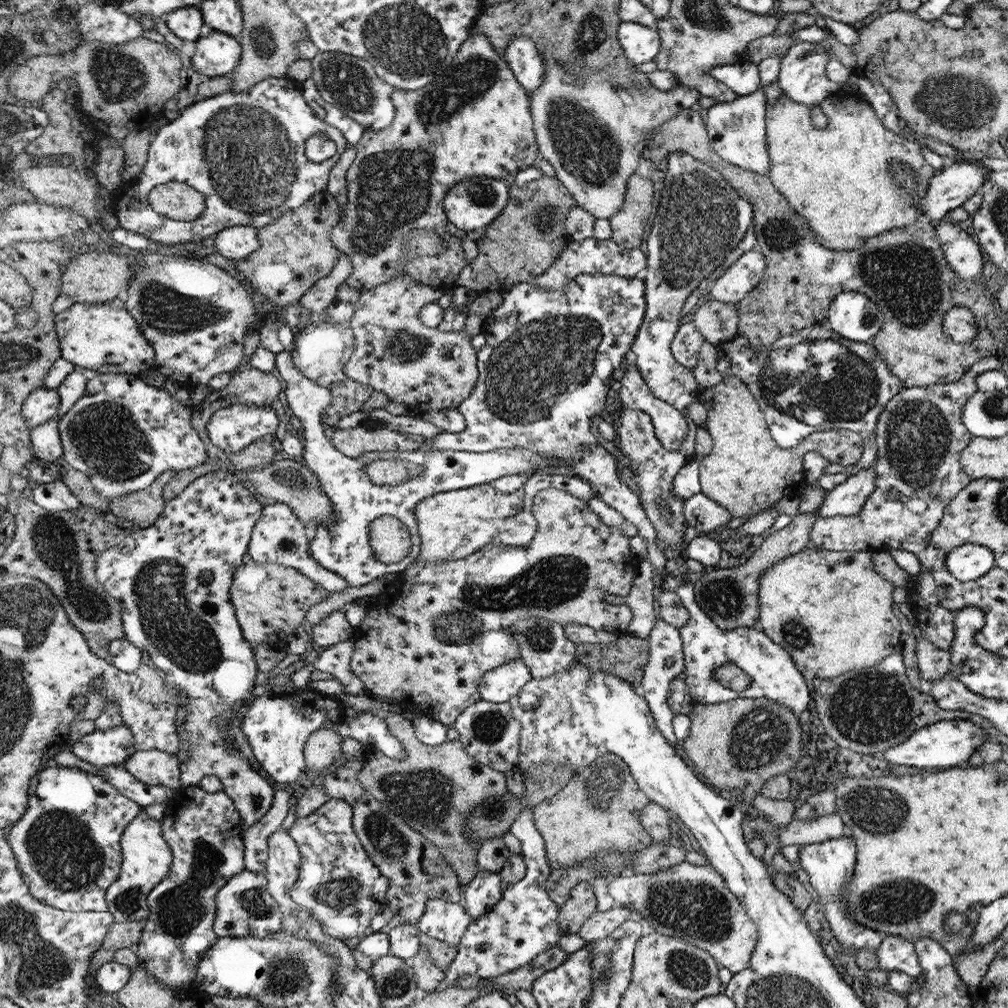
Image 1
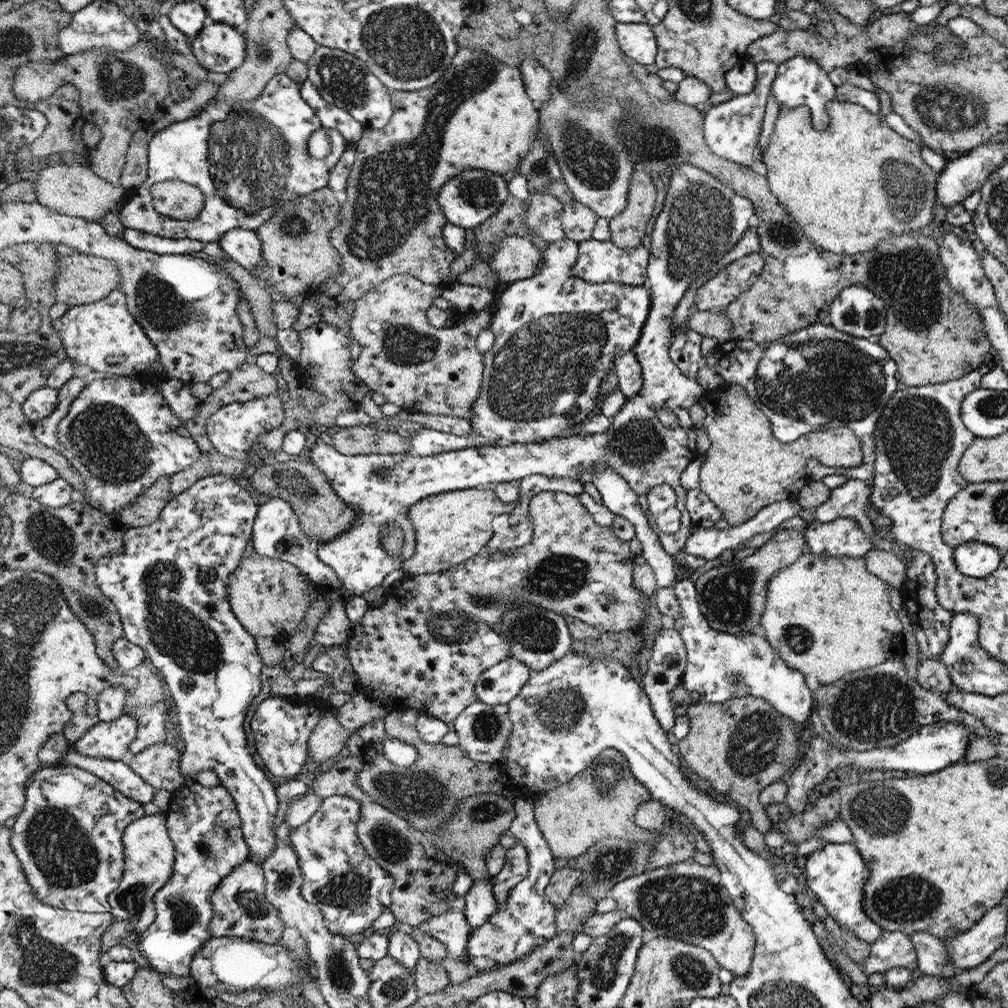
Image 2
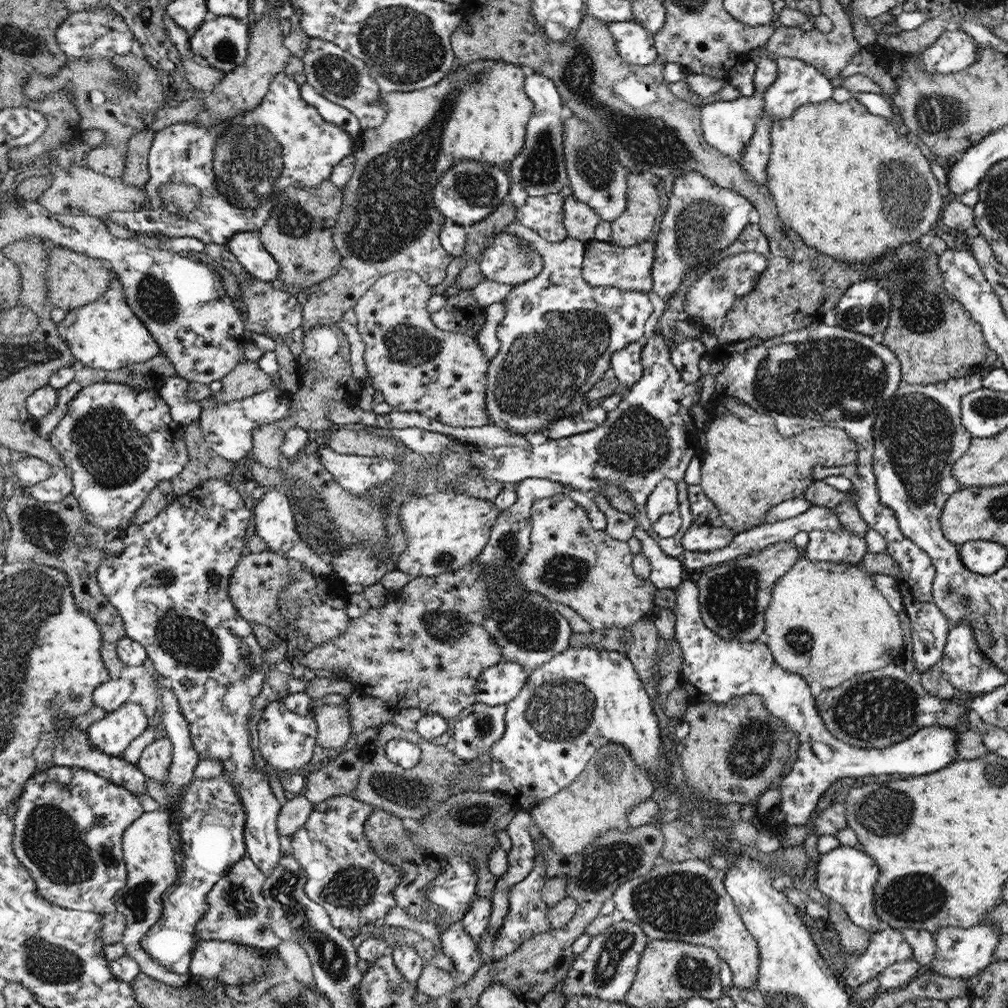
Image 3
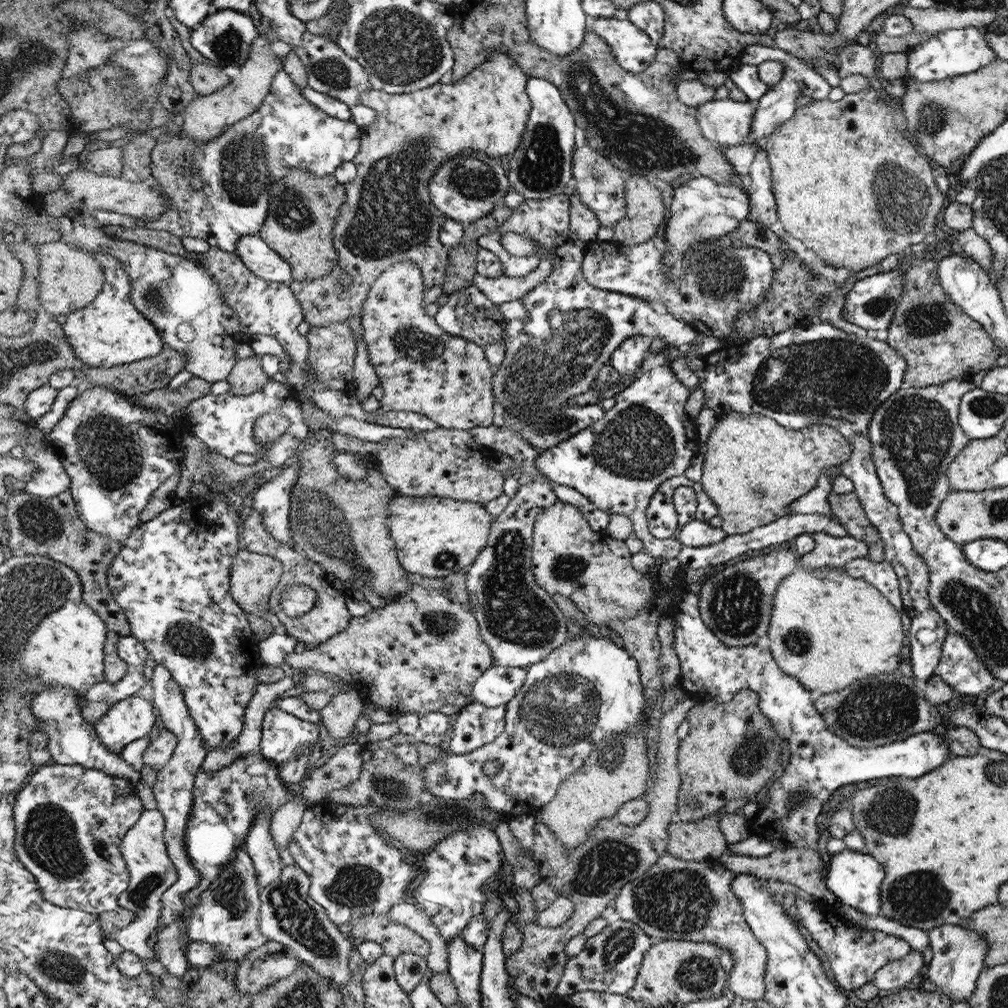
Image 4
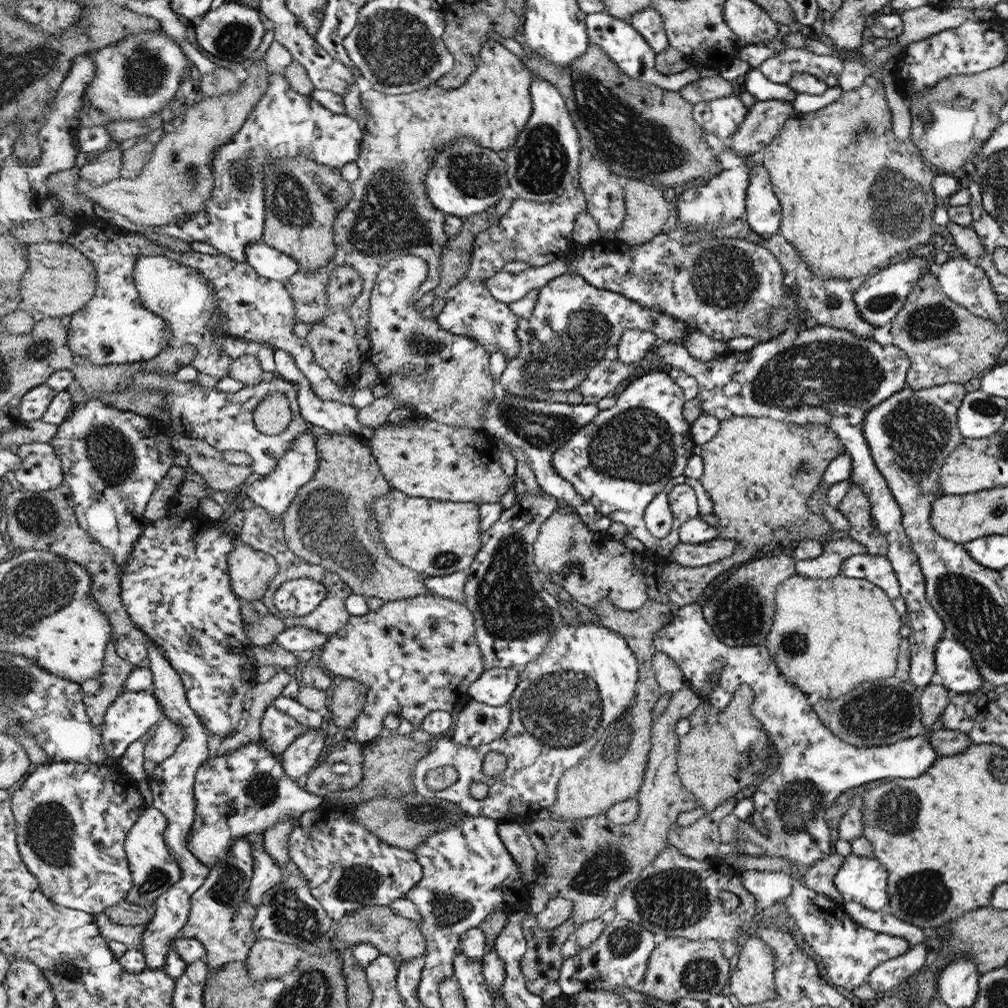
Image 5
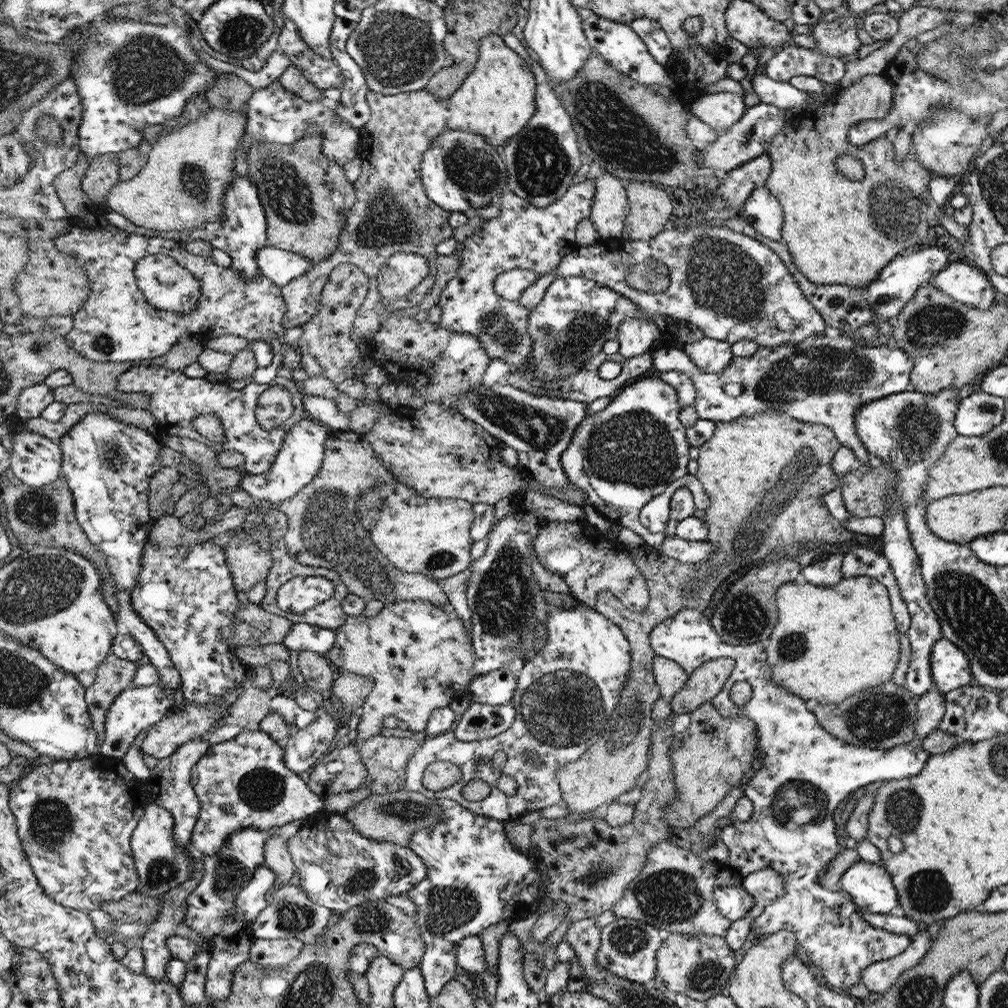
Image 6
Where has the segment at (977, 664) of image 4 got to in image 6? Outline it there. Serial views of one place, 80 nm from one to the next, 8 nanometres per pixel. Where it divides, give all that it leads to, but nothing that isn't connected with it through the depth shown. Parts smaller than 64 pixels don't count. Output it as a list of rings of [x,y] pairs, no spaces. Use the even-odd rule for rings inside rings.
[[[941,637],[932,647],[931,652],[932,682],[937,690],[946,695],[958,691],[966,685],[973,685],[971,662],[951,640]]]

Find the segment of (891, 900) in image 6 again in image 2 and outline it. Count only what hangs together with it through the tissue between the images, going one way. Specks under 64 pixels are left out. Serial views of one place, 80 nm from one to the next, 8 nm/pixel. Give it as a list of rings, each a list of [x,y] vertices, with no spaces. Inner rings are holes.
[[[826,843],[807,856],[805,867],[807,889],[817,895],[839,928],[852,930],[856,938],[868,944],[876,942],[884,930],[863,911],[863,886],[870,873],[855,843]]]

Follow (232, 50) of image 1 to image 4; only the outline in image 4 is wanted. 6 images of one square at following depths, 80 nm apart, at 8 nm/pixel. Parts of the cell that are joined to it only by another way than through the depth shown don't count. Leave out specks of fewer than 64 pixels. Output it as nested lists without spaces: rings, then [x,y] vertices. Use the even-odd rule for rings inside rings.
[[[214,10],[214,12],[204,19],[199,26],[191,30],[190,42],[192,46],[208,58],[216,63],[218,67],[224,68],[229,65],[240,67],[247,63],[250,44],[254,42],[254,38],[258,38],[258,30],[252,22],[249,12],[238,12],[237,10]]]

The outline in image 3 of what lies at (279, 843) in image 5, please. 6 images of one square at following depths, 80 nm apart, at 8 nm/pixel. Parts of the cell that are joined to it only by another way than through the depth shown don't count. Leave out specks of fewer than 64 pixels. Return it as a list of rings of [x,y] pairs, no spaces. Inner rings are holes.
[[[304,795],[286,799],[279,812],[278,832],[280,836],[291,837],[294,835],[315,809],[315,802],[308,800]]]

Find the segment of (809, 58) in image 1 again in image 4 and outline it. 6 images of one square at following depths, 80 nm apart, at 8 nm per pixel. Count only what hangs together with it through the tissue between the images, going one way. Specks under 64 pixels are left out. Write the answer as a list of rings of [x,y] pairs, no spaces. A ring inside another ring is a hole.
[[[752,45],[745,49],[742,54],[742,58],[739,64],[752,64],[752,66],[758,67],[762,61],[775,60],[776,62],[782,63],[784,67],[784,76],[782,76],[781,82],[778,85],[774,85],[774,90],[768,90],[764,97],[760,98],[756,103],[758,109],[756,114],[753,116],[752,128],[750,128],[750,135],[746,137],[745,144],[752,144],[752,142],[763,142],[780,124],[784,124],[797,110],[798,99],[802,97],[808,97],[814,99],[814,101],[820,101],[827,99],[830,94],[831,87],[820,74],[816,74],[812,67],[804,62],[803,60],[792,56],[791,54],[785,53],[778,47],[768,47],[764,45]]]

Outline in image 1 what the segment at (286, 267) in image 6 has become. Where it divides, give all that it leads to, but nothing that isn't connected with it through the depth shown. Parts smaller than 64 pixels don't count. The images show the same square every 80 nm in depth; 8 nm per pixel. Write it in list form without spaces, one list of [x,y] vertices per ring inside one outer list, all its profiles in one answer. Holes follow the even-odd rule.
[[[238,225],[225,228],[216,234],[216,251],[232,260],[242,260],[259,249],[257,228]]]

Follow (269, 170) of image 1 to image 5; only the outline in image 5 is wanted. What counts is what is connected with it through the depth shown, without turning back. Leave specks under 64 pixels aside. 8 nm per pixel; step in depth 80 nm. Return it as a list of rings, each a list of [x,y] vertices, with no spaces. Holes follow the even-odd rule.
[[[283,73],[272,74],[269,81],[270,87],[246,118],[240,132],[232,136],[230,144],[224,144],[215,152],[212,162],[215,188],[210,192],[212,200],[208,200],[208,214],[192,214],[186,222],[180,220],[157,227],[136,224],[126,216],[99,205],[95,206],[96,216],[134,233],[152,231],[175,236],[186,242],[205,242],[235,261],[247,263],[246,248],[262,240],[266,228],[265,164],[301,154],[314,156],[320,164],[339,169],[345,164],[354,163],[362,154],[365,132],[363,124],[354,118],[332,113],[314,97],[308,98],[291,90]]]

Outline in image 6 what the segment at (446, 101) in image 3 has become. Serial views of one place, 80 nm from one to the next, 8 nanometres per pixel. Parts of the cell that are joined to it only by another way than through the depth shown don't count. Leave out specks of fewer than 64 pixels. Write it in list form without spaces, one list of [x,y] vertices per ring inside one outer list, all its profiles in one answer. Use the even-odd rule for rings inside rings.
[[[490,34],[481,40],[479,46],[477,64],[472,73],[467,76],[463,84],[446,100],[436,100],[428,92],[413,91],[384,96],[378,92],[370,91],[366,103],[370,107],[370,118],[365,124],[362,133],[362,149],[359,154],[361,159],[361,173],[358,180],[353,184],[356,193],[356,204],[352,212],[346,216],[343,231],[339,236],[338,250],[324,260],[306,271],[302,276],[295,278],[284,285],[281,289],[287,304],[287,314],[284,318],[286,328],[303,326],[319,310],[319,304],[323,288],[327,284],[330,273],[342,263],[350,263],[359,266],[369,278],[369,291],[356,313],[353,324],[353,340],[370,342],[376,332],[379,331],[382,321],[389,316],[397,305],[417,306],[425,297],[425,294],[433,287],[437,275],[437,256],[443,248],[451,243],[453,229],[448,222],[450,213],[436,205],[424,190],[421,179],[421,166],[423,154],[430,149],[430,141],[434,137],[446,131],[457,129],[458,131],[475,133],[493,140],[497,145],[508,144],[516,135],[527,127],[532,115],[534,115],[534,76],[528,70],[526,62],[512,52],[504,40],[497,34]],[[396,253],[414,253],[423,256],[430,266],[429,275],[415,290],[412,290],[404,299],[400,298],[397,303],[393,300],[380,299],[377,291],[378,274],[387,264],[387,260]]]

